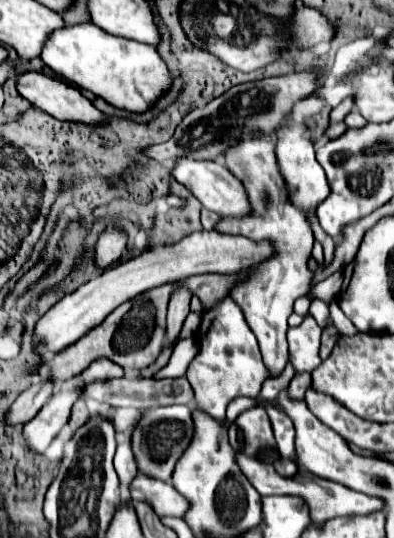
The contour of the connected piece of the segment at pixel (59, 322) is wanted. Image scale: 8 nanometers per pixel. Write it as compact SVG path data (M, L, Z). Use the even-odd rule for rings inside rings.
M197 231L173 247L153 247L143 251L139 257L123 261L121 265L101 273L99 277L87 281L77 291L65 295L59 299L37 323L33 329L33 351L39 357L45 357L47 353L53 355L57 351L63 351L69 347L69 343L75 343L85 335L85 331L91 331L113 307L125 303L133 295L139 295L141 291L153 289L157 285L165 285L183 277L201 275L201 273L237 273L253 263L259 263L269 255L269 247L261 247L261 243L253 243L245 237L227 237L217 231Z

